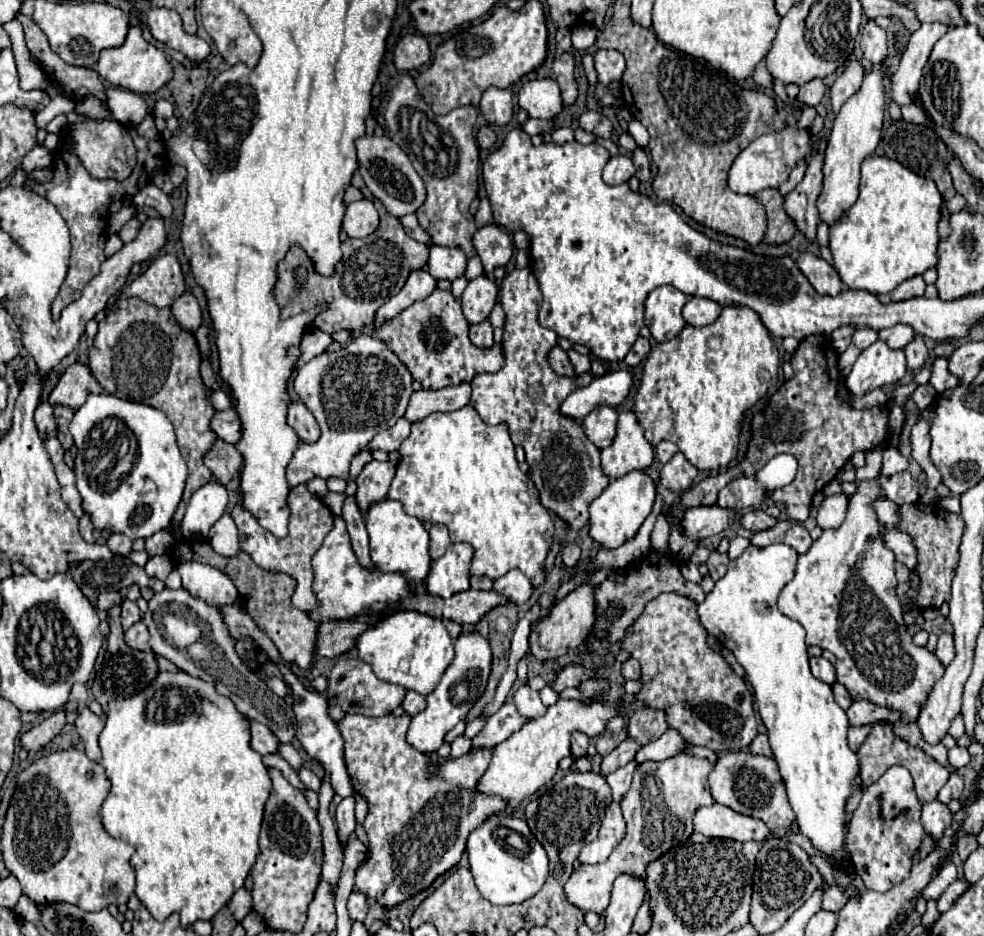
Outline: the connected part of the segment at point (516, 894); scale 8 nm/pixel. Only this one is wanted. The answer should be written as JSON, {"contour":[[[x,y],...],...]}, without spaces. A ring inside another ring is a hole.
{"contour":[[[492,814],[480,828],[476,828],[466,844],[468,856],[470,856],[470,870],[474,874],[476,886],[480,894],[490,900],[492,904],[498,906],[508,906],[508,904],[520,904],[528,898],[532,898],[536,892],[540,892],[542,884],[546,882],[548,876],[548,854],[544,846],[532,836],[528,824],[524,820],[512,818],[508,814]],[[502,828],[518,832],[524,836],[524,840],[530,844],[530,852],[522,858],[512,854],[512,846],[506,844],[504,836],[500,834]]]}

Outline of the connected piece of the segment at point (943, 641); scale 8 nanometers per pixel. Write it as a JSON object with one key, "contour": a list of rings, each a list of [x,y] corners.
{"contour":[[[942,632],[942,634],[938,636],[936,656],[938,656],[938,658],[940,658],[940,662],[942,662],[942,664],[946,664],[946,666],[948,666],[948,664],[954,660],[956,650],[954,650],[954,638],[952,638],[952,634]]]}

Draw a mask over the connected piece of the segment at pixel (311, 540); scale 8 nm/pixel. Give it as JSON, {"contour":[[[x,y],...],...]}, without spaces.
{"contour":[[[298,484],[290,494],[288,494],[288,508],[290,508],[290,518],[288,518],[288,536],[286,538],[276,538],[268,530],[264,530],[258,520],[238,502],[230,516],[238,526],[238,536],[240,536],[240,548],[252,556],[252,560],[266,570],[272,572],[284,572],[296,580],[296,590],[292,594],[294,606],[298,606],[304,612],[310,612],[314,608],[314,592],[312,592],[312,556],[318,552],[318,546],[322,546],[326,534],[334,526],[334,518],[330,508],[314,494],[308,492],[306,484]]]}

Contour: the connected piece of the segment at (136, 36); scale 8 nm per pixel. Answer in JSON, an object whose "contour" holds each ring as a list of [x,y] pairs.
{"contour":[[[132,26],[128,30],[126,42],[118,48],[106,48],[100,52],[98,58],[98,74],[110,82],[112,86],[140,92],[140,94],[150,94],[158,92],[170,78],[172,78],[172,66],[164,56],[164,50],[152,46],[142,38],[142,30],[138,26]]]}

